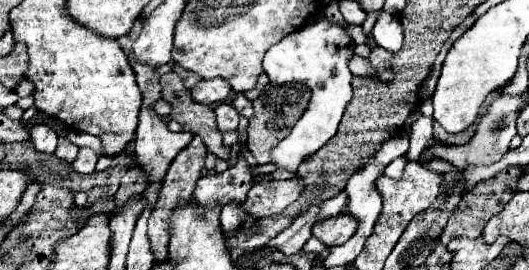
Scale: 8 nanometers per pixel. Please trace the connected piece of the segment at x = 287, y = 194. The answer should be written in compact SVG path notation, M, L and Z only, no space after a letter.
M293 176L291 180L269 180L263 186L253 184L243 204L249 214L257 218L265 218L285 210L293 200L301 196L303 192L301 188L303 186L299 176Z

